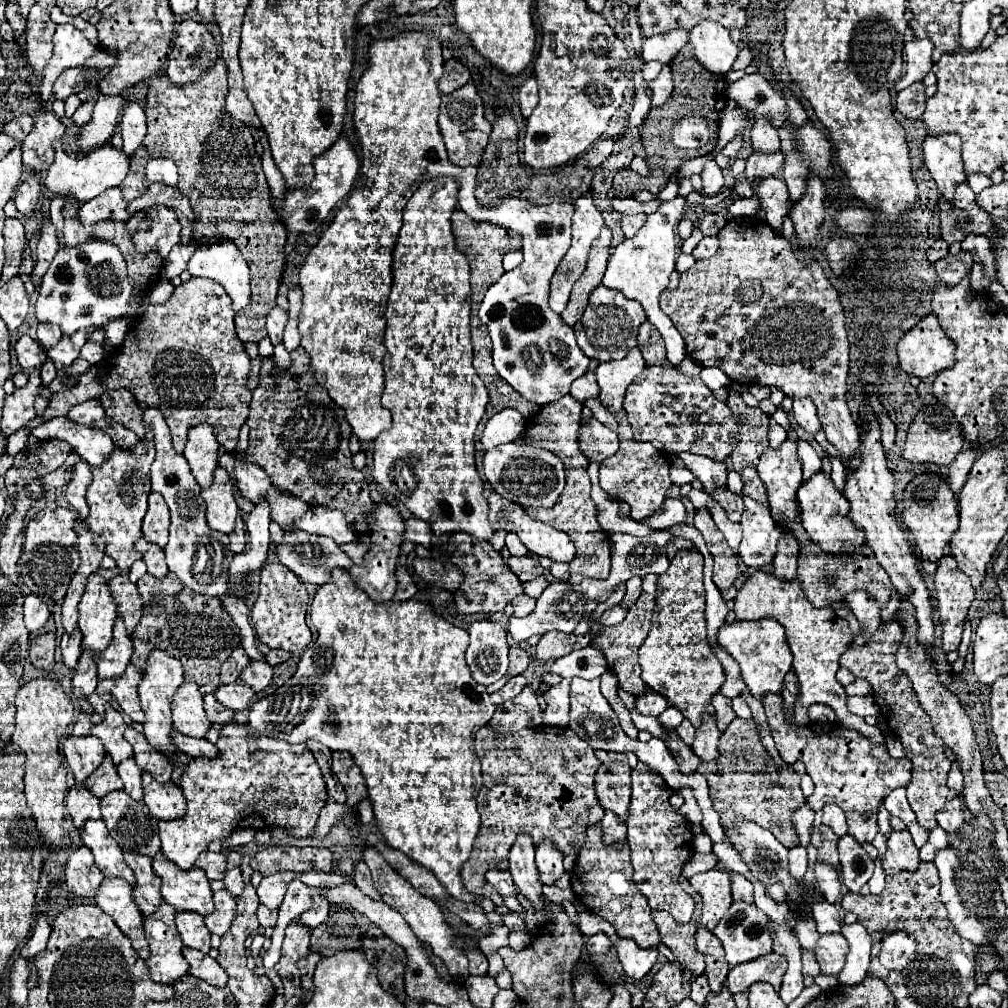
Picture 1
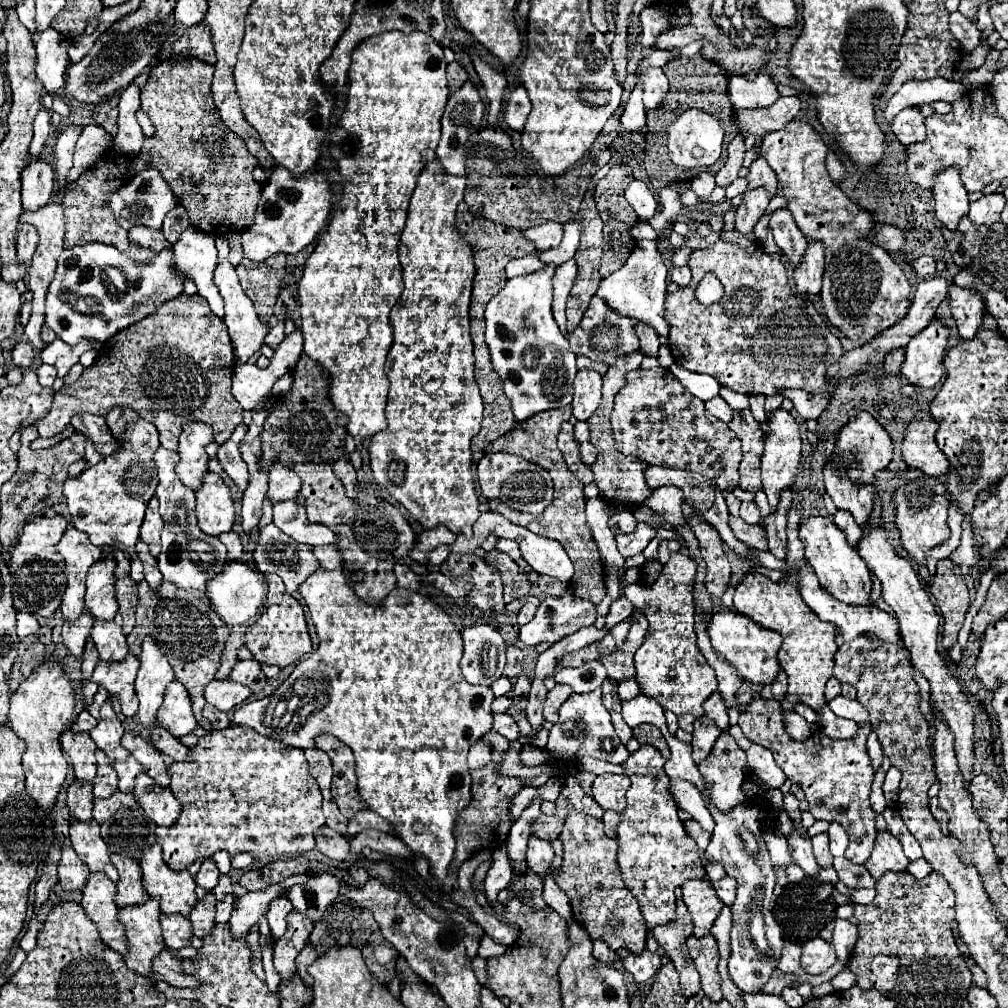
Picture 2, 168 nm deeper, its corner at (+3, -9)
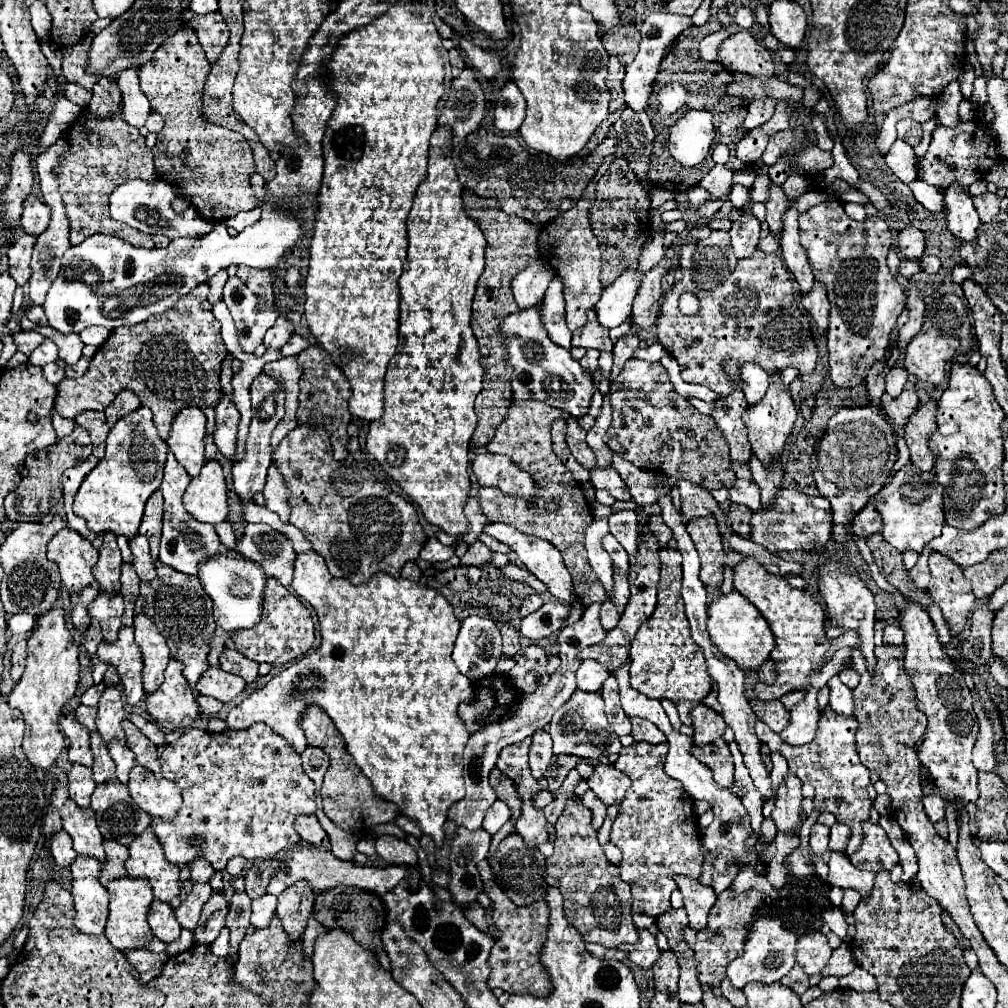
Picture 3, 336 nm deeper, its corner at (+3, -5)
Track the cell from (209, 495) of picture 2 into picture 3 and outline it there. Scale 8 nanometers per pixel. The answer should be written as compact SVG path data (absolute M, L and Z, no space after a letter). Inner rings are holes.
M208 460L202 472L192 478L188 490L184 492L186 510L206 524L220 524L228 514L228 496L222 466L218 460Z

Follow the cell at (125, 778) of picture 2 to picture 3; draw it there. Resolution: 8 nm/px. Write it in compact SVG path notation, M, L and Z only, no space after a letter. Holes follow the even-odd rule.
M108 742L108 752L112 760L116 762L116 778L126 784L128 782L128 772L134 766L134 754L126 746L126 742Z

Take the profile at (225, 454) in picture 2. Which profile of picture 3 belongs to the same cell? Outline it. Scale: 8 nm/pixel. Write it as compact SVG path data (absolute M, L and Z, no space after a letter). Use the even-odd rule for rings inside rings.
M228 394L222 396L222 400L216 406L216 432L214 432L214 442L218 450L232 458L236 450L236 432L238 432L238 422L240 414Z

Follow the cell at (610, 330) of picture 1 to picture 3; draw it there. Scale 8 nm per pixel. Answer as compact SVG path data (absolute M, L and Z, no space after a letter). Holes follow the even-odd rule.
M588 310L588 322L580 330L572 332L572 346L606 350L606 352L612 350L612 342L608 338L608 328L600 326L594 310Z

